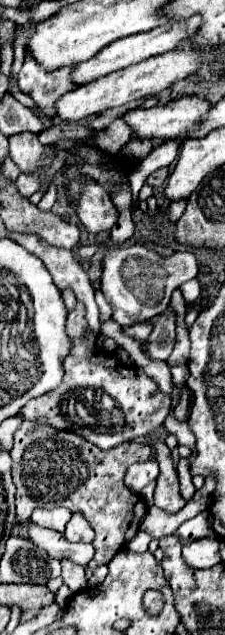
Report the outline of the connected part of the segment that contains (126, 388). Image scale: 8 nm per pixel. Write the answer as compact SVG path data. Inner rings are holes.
M77 305L73 309L73 315L67 317L65 327L73 343L73 349L69 351L63 363L63 383L57 389L31 399L19 411L19 415L35 423L53 425L55 429L71 429L103 451L159 431L165 425L165 419L171 411L171 397L163 395L139 367L127 367L119 363L117 355L113 353L99 353L95 347L95 335L87 327L83 315L85 309ZM103 393L115 401L115 407L111 411L105 411L101 407Z

